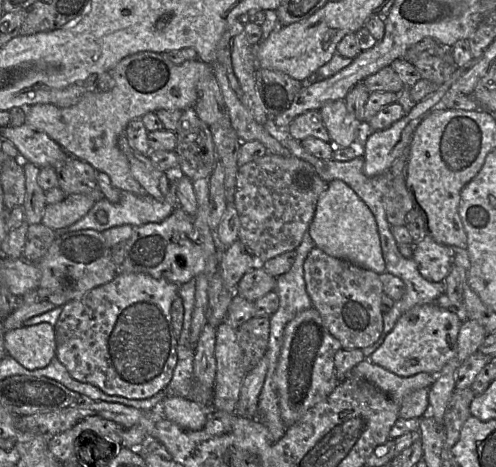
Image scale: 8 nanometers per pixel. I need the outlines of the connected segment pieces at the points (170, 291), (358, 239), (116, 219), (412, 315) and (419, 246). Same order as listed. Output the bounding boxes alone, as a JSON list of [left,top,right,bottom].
[[54,272,179,399],[308,180,385,274],[56,168,183,236],[369,303,462,377],[413,235,454,282]]

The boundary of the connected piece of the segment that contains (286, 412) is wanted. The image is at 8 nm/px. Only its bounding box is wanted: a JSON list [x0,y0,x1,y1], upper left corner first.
[273,306,340,429]

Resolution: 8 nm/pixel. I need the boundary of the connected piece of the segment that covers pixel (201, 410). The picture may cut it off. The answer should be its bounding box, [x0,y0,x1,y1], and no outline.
[159,397,210,431]

